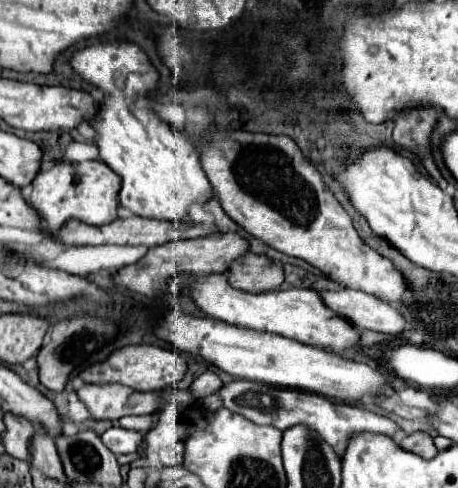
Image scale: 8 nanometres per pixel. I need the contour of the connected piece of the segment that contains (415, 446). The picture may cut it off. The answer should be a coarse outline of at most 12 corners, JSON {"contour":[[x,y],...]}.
{"contour":[[425,432],[399,438],[403,450],[429,460],[437,454],[433,438]]}

